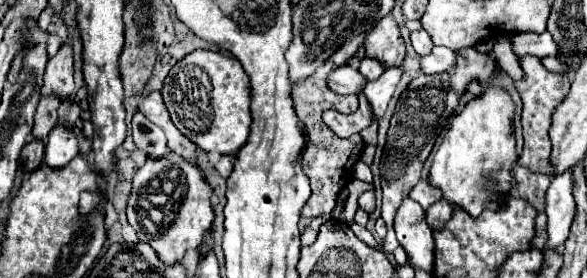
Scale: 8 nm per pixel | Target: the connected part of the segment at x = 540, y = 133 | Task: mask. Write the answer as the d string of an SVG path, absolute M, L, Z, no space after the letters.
M525 56L519 60L523 72L525 72L525 80L517 82L517 88L521 92L523 98L523 114L521 114L521 122L523 122L523 136L525 136L525 146L523 146L523 154L519 156L517 164L535 172L535 174L547 174L547 176L555 176L553 164L549 162L549 154L551 154L551 138L549 138L549 126L551 126L551 118L553 118L553 110L565 100L565 96L569 94L571 88L571 78L569 76L559 76L553 74L549 70L543 68L541 60L535 56Z

